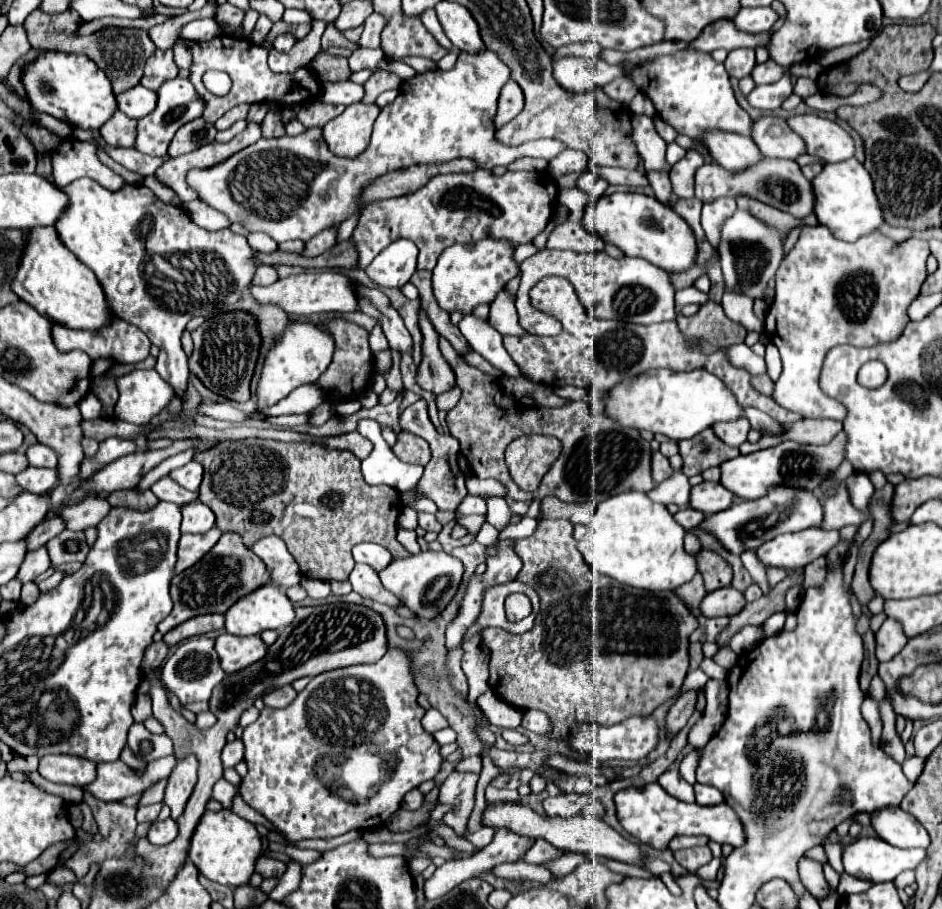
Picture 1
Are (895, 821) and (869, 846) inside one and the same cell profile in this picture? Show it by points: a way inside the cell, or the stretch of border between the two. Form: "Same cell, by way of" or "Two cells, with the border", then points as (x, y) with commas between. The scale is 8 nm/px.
Two cells, with the border (878, 836), (881, 840), (886, 841), (886, 843), (889, 843), (890, 845), (902, 849), (922, 848), (926, 850)

